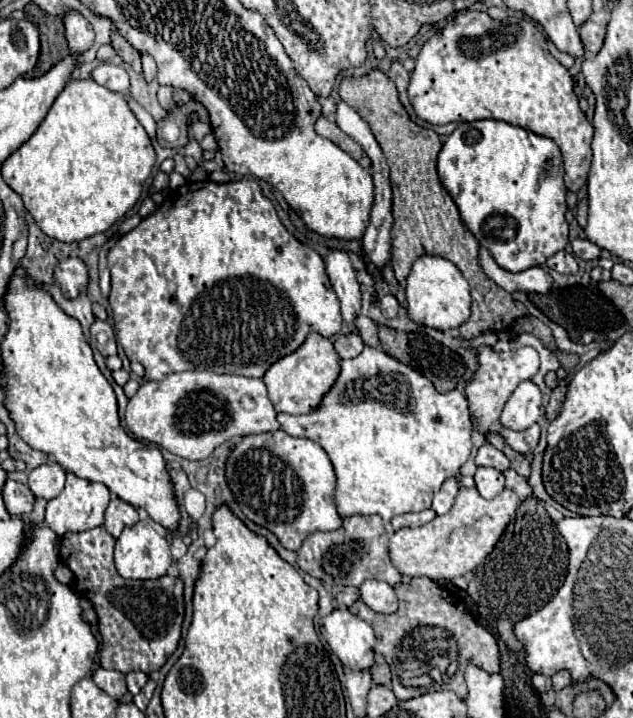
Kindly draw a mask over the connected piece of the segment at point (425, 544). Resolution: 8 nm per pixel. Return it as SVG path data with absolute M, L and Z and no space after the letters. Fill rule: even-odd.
M475 487L459 489L455 505L449 513L437 515L431 523L417 529L399 529L389 541L389 557L395 569L407 577L429 577L433 581L453 579L473 571L495 549L501 533L515 517L519 507L517 493L505 489L495 499L487 501Z

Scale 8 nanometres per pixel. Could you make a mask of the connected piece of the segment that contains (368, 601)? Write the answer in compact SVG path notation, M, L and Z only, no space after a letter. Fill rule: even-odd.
M367 579L359 587L359 591L361 591L361 601L369 609L383 613L383 615L391 615L397 611L397 597L389 583L377 581L377 579Z

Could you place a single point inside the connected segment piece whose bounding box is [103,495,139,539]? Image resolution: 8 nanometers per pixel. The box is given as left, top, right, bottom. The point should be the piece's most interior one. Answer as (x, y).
(119, 514)

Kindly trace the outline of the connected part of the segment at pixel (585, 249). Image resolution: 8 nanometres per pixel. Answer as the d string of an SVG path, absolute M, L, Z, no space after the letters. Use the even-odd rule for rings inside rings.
M575 239L571 245L573 245L573 253L585 261L599 259L599 255L601 255L601 249L587 239Z

